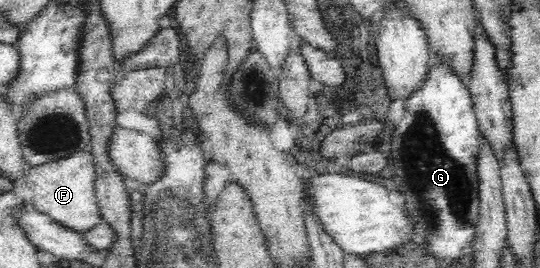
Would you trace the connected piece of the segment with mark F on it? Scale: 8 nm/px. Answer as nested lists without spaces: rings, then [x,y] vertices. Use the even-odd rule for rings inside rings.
[[[79,151],[58,161],[32,166],[22,178],[31,188],[31,201],[36,211],[49,215],[65,227],[85,233],[103,222],[96,197],[95,159],[89,151]]]

